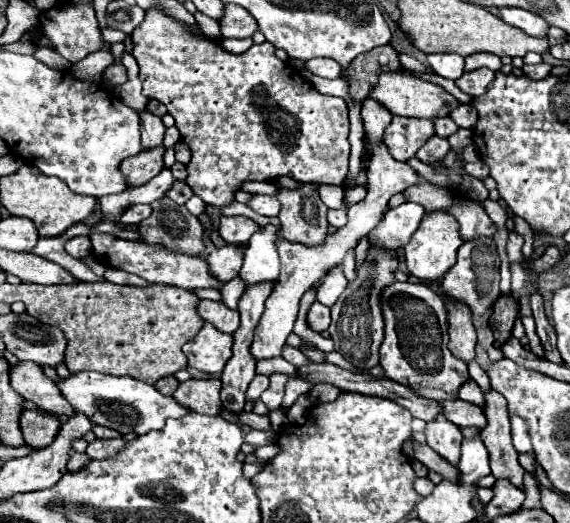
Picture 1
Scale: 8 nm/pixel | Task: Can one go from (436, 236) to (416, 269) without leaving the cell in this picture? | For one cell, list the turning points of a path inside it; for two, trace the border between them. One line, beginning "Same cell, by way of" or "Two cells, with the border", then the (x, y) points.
Same cell, by way of (429, 243)

